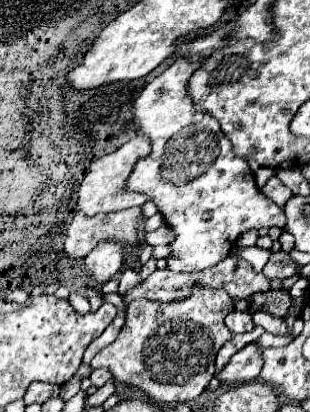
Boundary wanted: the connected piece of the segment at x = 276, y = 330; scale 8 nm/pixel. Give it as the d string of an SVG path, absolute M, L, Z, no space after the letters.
M256 311L256 313L252 313L252 319L254 319L256 325L264 327L272 335L284 335L286 333L286 321L284 319L278 319L278 317L270 315L270 313Z

